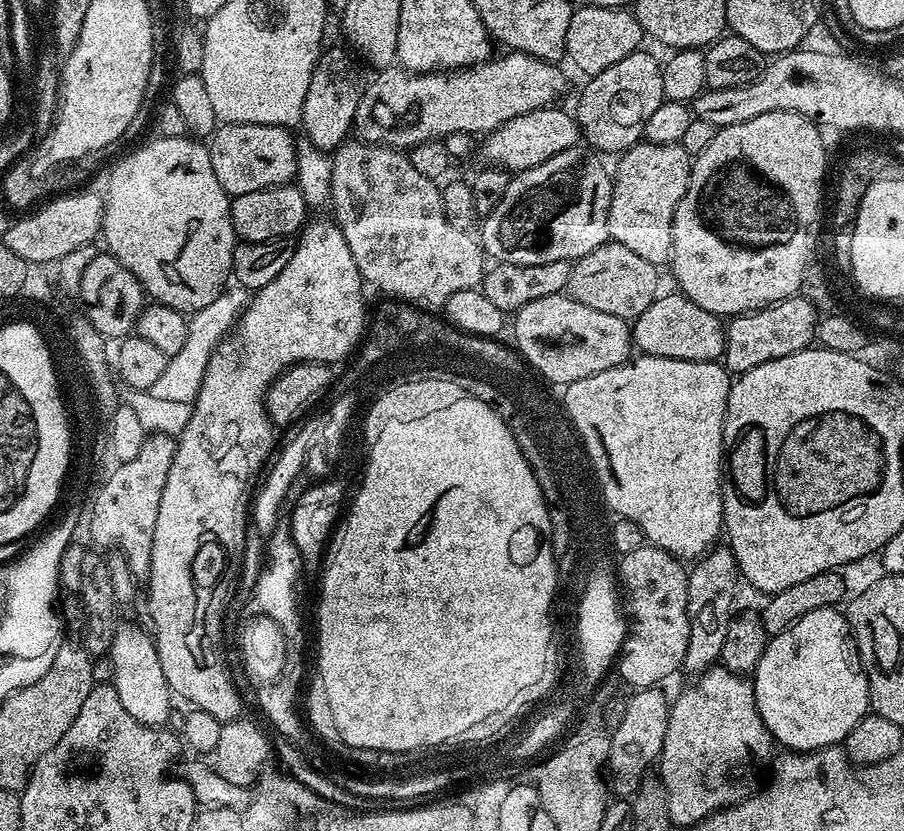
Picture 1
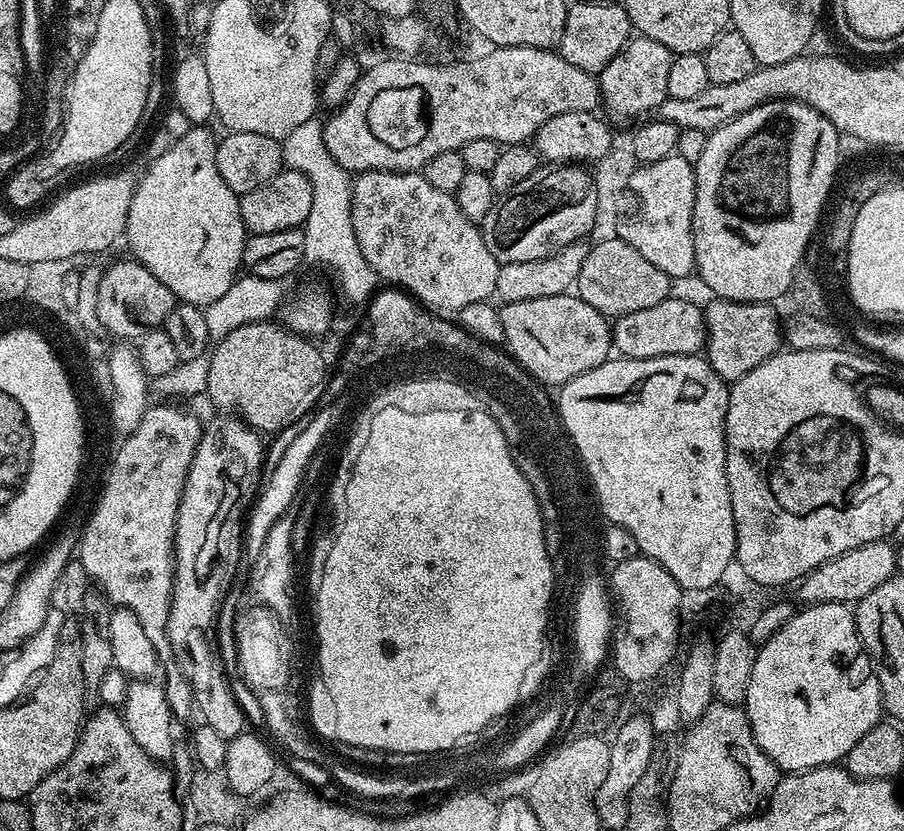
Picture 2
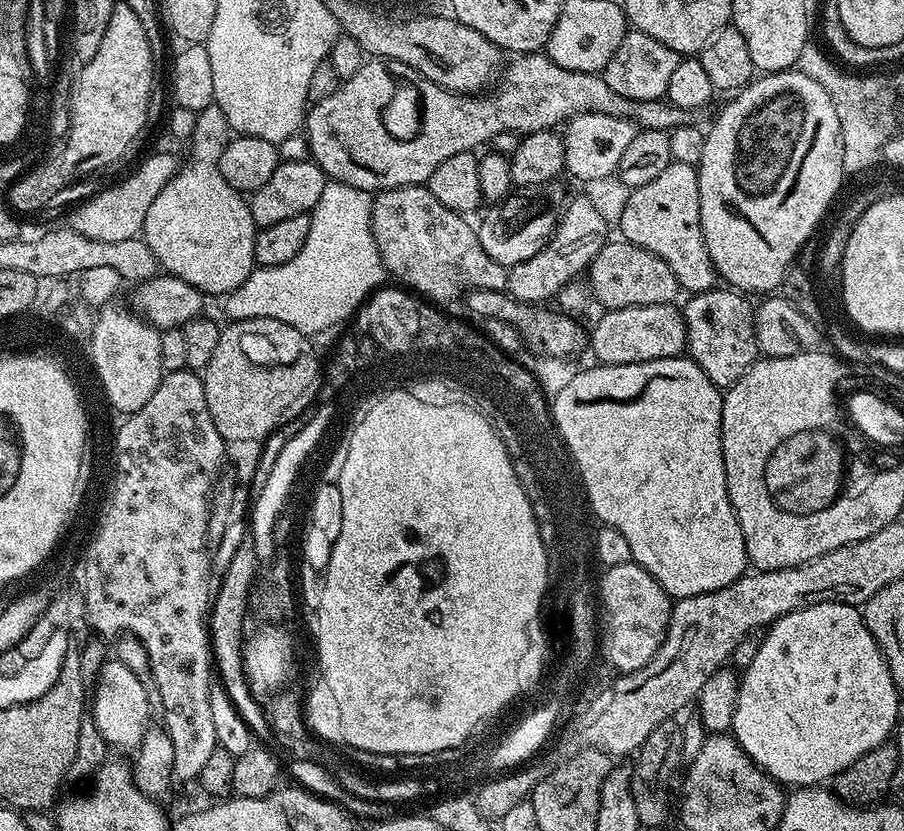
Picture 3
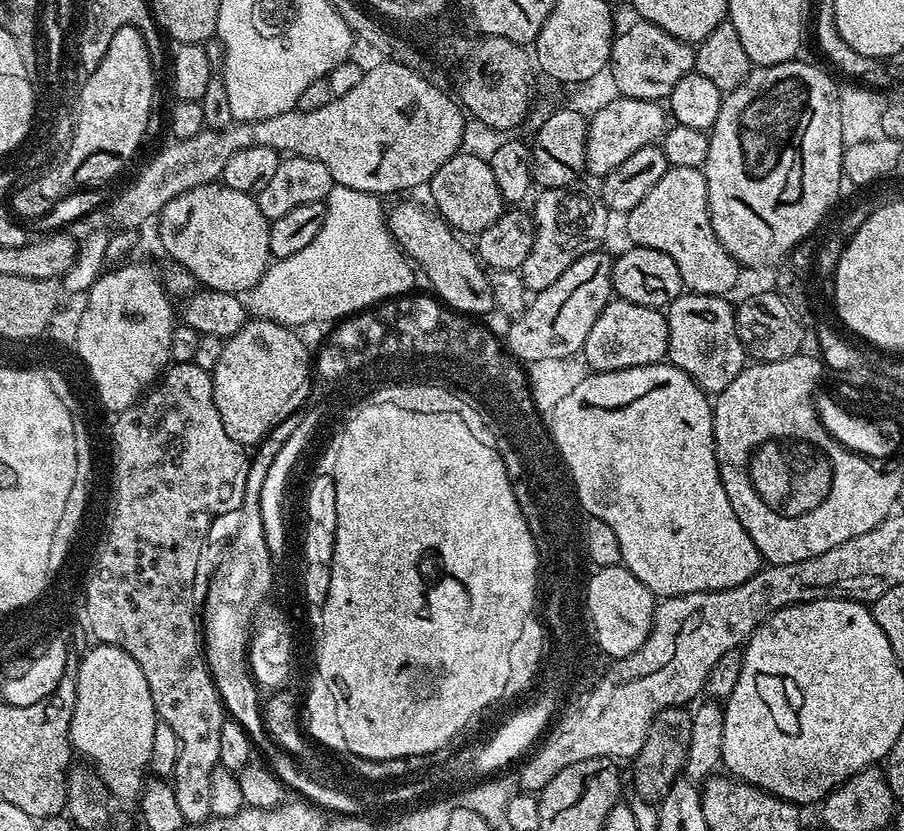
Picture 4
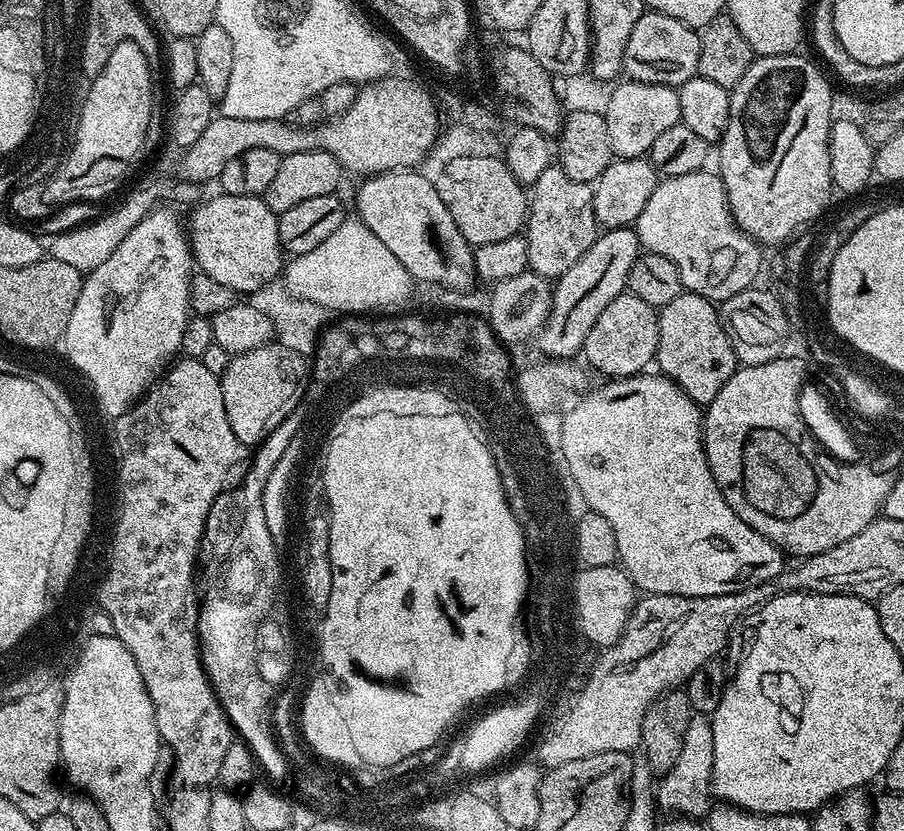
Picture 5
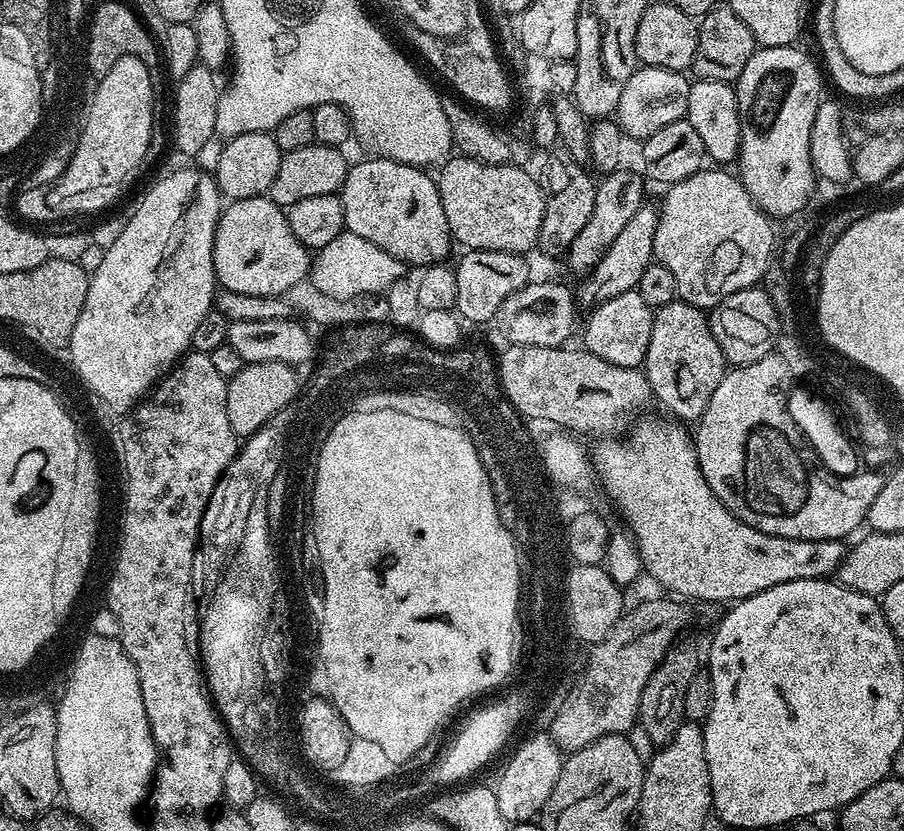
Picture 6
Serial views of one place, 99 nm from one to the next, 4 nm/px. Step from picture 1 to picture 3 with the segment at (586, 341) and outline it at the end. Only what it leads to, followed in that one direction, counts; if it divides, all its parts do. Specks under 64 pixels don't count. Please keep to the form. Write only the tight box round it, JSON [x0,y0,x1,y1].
[467,288,586,360]

